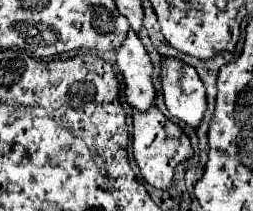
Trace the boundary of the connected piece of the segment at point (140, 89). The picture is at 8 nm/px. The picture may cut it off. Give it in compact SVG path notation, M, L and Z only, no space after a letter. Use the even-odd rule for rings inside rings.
M128 32L120 50L116 50L116 64L124 80L124 98L132 108L148 110L154 104L154 84L152 84L152 64L138 38L138 34Z

